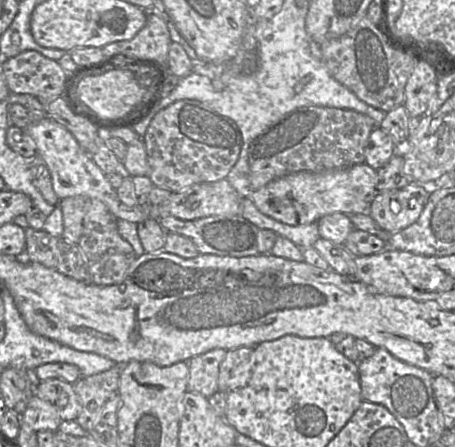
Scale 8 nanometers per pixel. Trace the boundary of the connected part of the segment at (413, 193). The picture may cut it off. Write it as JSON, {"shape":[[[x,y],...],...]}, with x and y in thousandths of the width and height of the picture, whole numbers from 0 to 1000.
{"shape":[[[912,405],[881,423],[833,427],[807,479],[837,512],[866,521],[916,494],[943,434],[927,412]]]}

